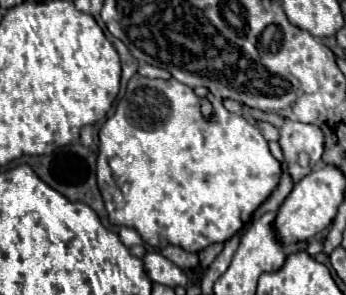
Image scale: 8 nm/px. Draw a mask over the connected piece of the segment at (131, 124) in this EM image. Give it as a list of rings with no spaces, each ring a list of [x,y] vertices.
[[[135,73],[127,85],[127,93],[125,97],[117,103],[117,109],[115,109],[115,115],[109,117],[101,131],[99,131],[99,155],[97,155],[97,183],[99,183],[99,189],[101,189],[101,195],[103,195],[103,201],[105,201],[105,209],[109,213],[109,221],[113,225],[123,225],[123,227],[131,227],[131,229],[137,229],[143,237],[145,243],[149,243],[151,247],[155,249],[163,249],[167,245],[177,245],[189,253],[199,253],[203,251],[205,247],[213,245],[213,243],[225,243],[229,241],[237,231],[243,229],[243,225],[253,217],[255,209],[271,195],[271,191],[279,185],[279,177],[281,177],[281,165],[279,161],[271,155],[269,151],[269,143],[267,139],[261,135],[261,131],[251,125],[243,115],[235,115],[235,113],[229,113],[221,101],[217,101],[211,93],[207,95],[207,99],[211,101],[213,105],[213,115],[207,119],[203,117],[201,113],[201,99],[193,93],[191,87],[175,81],[175,79],[147,79],[139,73]]]

